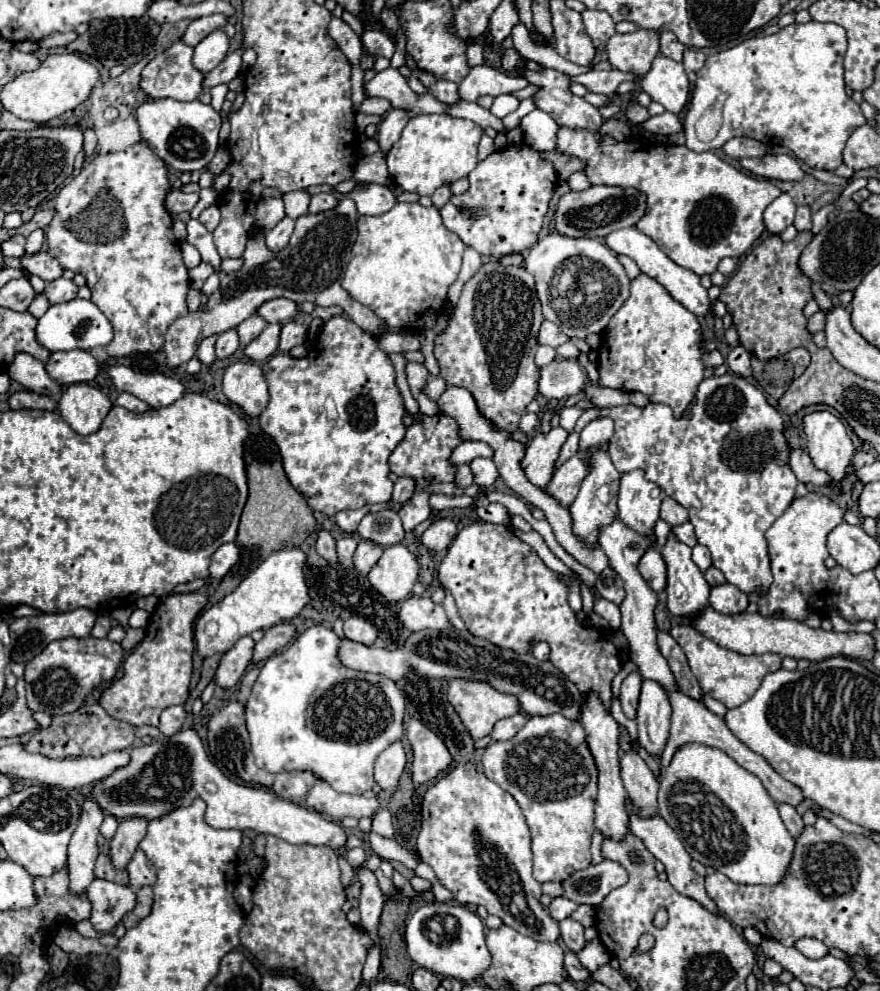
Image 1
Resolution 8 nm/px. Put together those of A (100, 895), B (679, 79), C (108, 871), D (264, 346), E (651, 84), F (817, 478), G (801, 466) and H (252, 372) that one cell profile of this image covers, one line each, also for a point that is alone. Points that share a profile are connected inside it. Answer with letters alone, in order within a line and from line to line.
A
B E
C
D
F G
H

